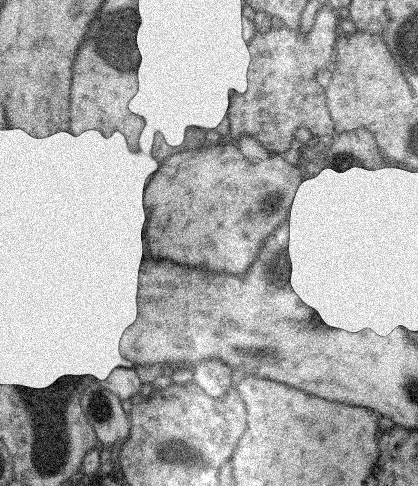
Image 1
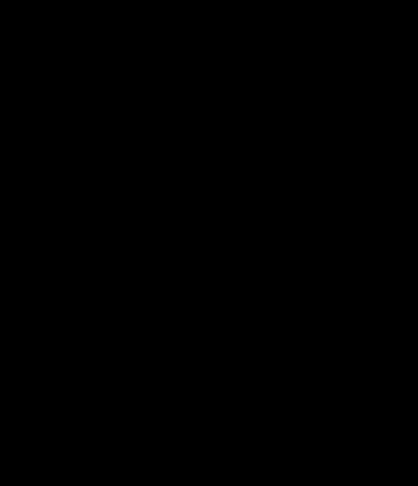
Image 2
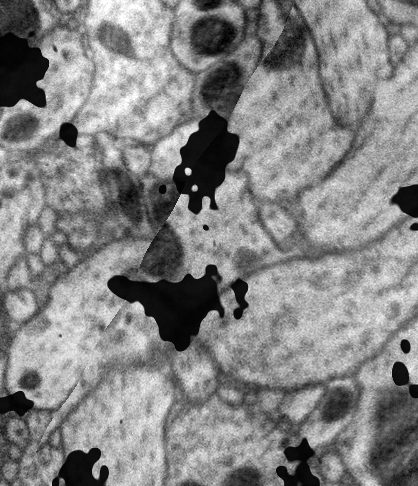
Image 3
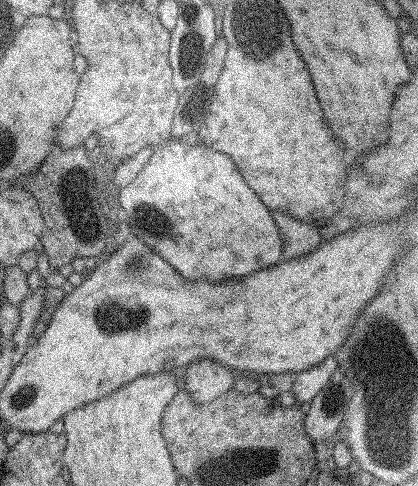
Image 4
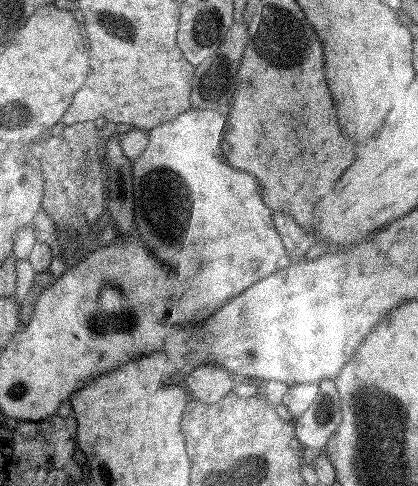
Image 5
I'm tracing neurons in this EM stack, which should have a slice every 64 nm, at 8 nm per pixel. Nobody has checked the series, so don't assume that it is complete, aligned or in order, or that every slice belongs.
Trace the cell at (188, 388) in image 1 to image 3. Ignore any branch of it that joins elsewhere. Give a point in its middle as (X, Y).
(227, 476)

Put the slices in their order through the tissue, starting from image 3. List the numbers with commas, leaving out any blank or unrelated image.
3, 5, 4, 1

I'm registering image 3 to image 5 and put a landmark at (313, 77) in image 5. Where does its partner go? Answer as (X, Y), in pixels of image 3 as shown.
(307, 79)

